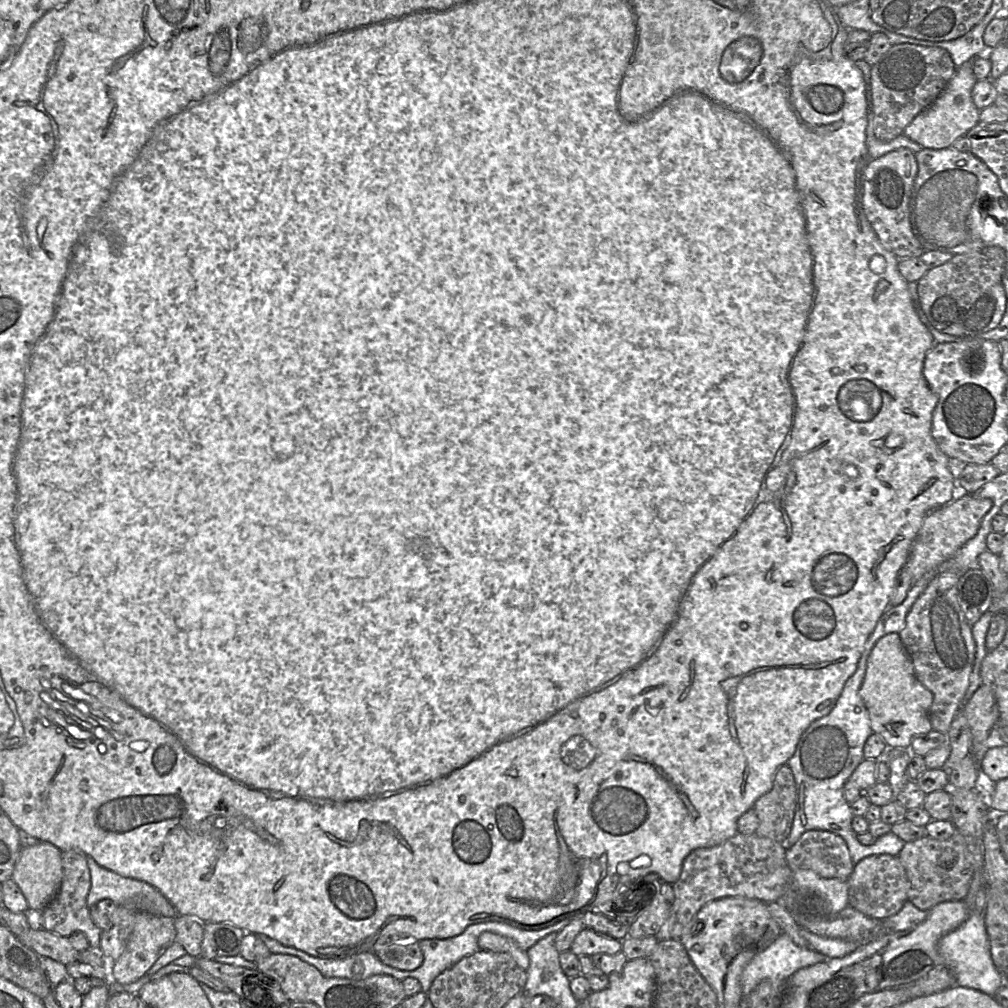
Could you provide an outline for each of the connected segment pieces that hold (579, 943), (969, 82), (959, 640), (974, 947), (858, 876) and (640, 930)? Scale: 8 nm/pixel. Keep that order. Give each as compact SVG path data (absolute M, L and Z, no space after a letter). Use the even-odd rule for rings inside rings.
M584 928L574 939L570 951L575 955L616 954L622 949L620 940Z
M966 62L958 67L942 93L912 120L904 129L903 134L923 148L951 147L957 139L964 137L979 122L980 111L971 98L972 88L976 81L972 62Z
M945 571L939 573L926 586L916 599L906 617L906 626L899 633L900 639L909 654L918 680L933 694L930 707L932 729L947 733L962 708L962 700L969 686L970 675L976 656L976 645L971 626L965 619L958 599L958 581L962 573Z
M973 912L969 919L966 919L957 929L944 935L938 942L938 953L942 958L942 964L952 971L955 985L994 996L1004 984L1005 979L998 972L992 960L985 916L979 912Z
M879 854L862 859L855 864L847 883L849 906L880 921L896 915L908 901L909 882L898 856Z
M661 881L659 891L653 888L653 898L629 927L627 936L641 938L655 936L668 919L674 902L671 884Z

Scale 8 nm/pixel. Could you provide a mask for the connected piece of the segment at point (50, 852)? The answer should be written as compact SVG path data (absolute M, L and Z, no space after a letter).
M49 842L21 848L12 879L26 898L28 907L42 911L57 895L63 879L62 851Z

